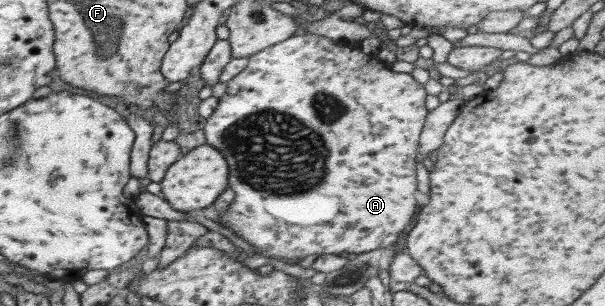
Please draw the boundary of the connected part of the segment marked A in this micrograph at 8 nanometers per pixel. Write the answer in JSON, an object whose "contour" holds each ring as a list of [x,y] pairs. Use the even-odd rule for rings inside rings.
{"contour":[[[295,33],[280,43],[265,47],[262,51],[247,56],[243,70],[226,82],[227,88],[218,98],[214,111],[205,119],[202,131],[206,145],[214,147],[226,161],[228,167],[229,188],[234,193],[234,200],[228,210],[218,212],[223,227],[233,231],[238,237],[248,241],[265,257],[284,257],[286,259],[308,257],[308,255],[326,255],[326,253],[361,253],[373,249],[390,247],[398,235],[408,225],[415,212],[414,192],[416,185],[416,149],[420,131],[427,114],[424,107],[423,85],[416,82],[409,73],[396,73],[389,65],[375,55],[362,54],[354,47],[336,45],[332,39],[326,39],[313,33]]]}

